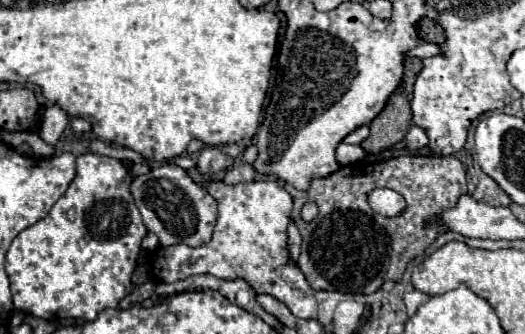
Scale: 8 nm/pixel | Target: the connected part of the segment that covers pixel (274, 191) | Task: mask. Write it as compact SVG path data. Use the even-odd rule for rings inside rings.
M220 179L202 183L202 187L218 203L218 221L214 235L200 247L158 247L152 255L152 275L162 283L186 279L190 275L214 275L218 279L234 281L236 277L248 281L260 295L266 293L282 301L296 317L316 317L316 301L312 287L290 259L288 251L288 223L292 211L292 197L276 181L252 181L226 185Z

